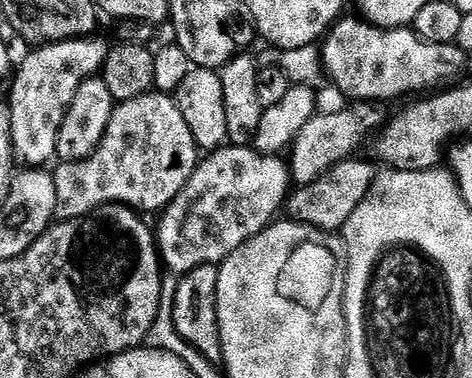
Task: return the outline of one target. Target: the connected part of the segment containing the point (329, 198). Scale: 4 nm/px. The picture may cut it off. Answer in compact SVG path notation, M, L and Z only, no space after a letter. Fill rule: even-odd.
M350 158L334 164L328 171L322 173L318 180L300 185L288 197L288 219L318 228L321 232L340 233L344 224L351 218L351 214L354 214L355 208L363 202L375 177L375 169L373 170L367 161L357 159Z

